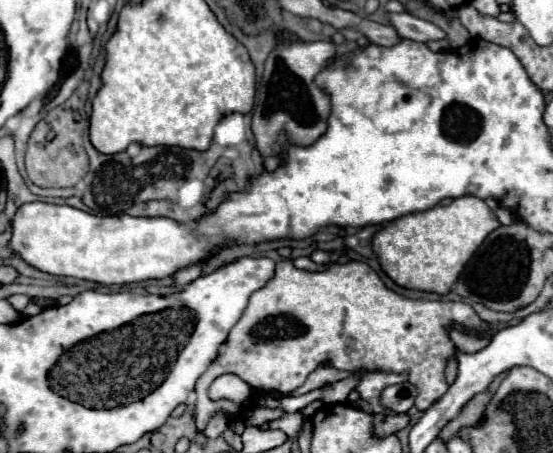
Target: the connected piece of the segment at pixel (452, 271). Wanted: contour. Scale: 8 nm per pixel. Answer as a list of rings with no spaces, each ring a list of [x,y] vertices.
[[[465,195],[453,199],[449,205],[435,205],[427,211],[409,213],[391,221],[373,235],[371,243],[383,271],[397,285],[445,295],[481,241],[499,225],[501,223],[497,221],[495,213],[483,199]]]

